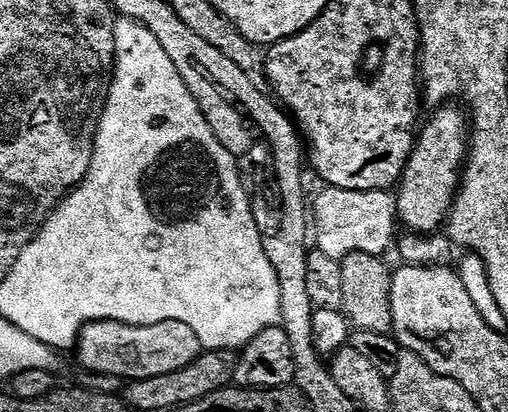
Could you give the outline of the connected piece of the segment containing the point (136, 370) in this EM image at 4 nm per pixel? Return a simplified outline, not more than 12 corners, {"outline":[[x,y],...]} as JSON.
{"outline":[[186,322],[84,325],[85,373],[125,382],[186,370],[200,357]]}

